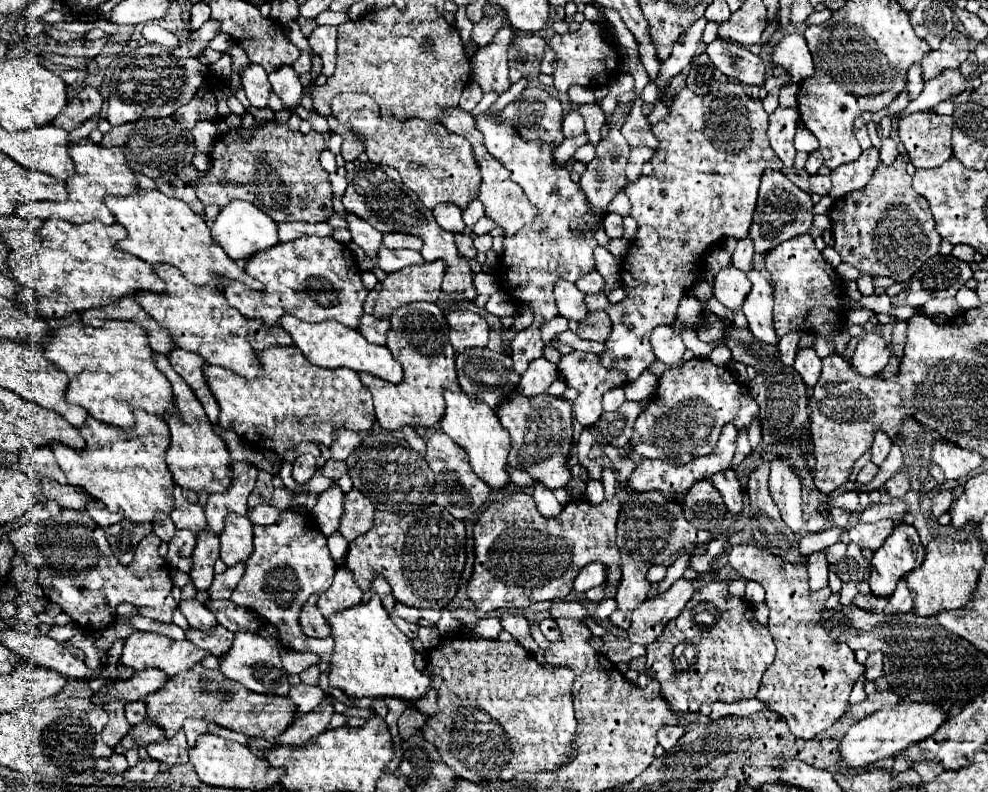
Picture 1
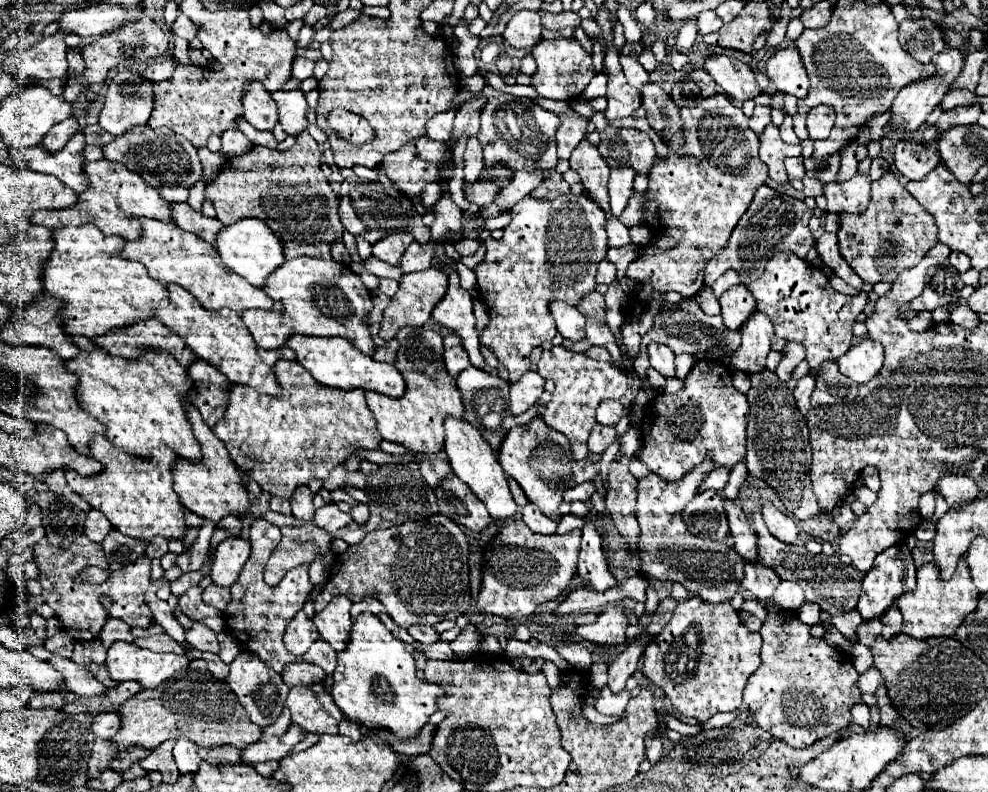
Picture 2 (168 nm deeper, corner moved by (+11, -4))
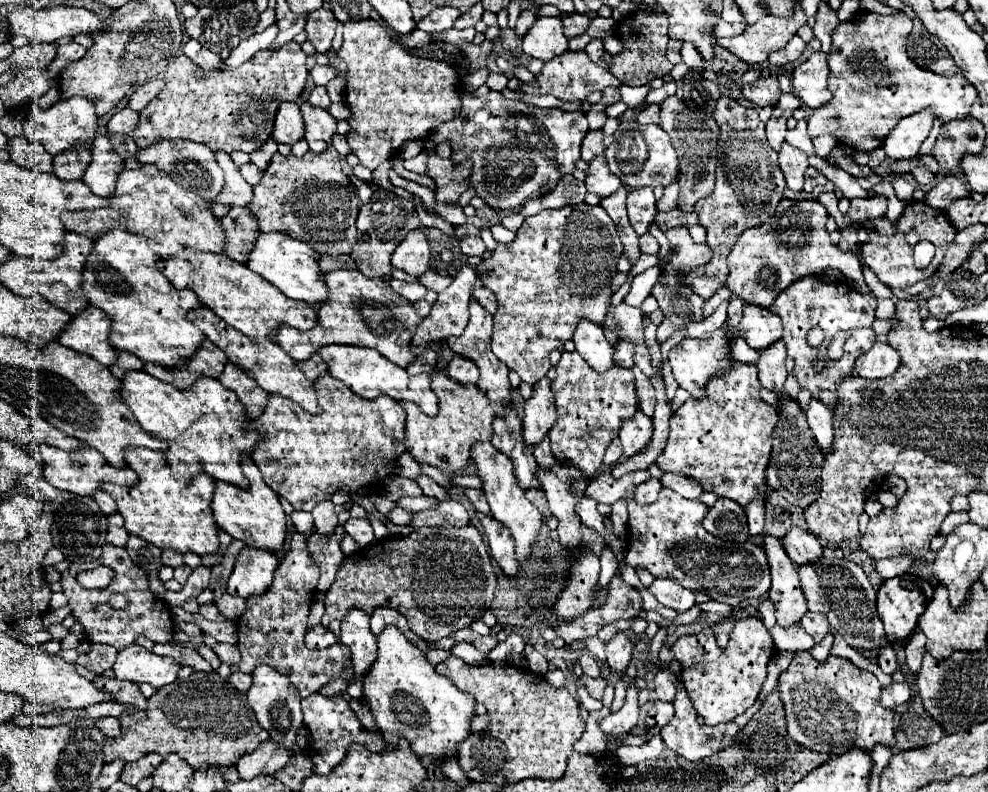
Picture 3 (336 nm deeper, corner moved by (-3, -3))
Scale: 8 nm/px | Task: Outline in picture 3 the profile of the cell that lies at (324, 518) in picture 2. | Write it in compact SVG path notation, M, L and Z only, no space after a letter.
M350 518L346 524L344 524L344 530L346 534L350 534L362 548L370 546L374 542L374 532L372 532L372 526L370 526L370 520L368 518Z

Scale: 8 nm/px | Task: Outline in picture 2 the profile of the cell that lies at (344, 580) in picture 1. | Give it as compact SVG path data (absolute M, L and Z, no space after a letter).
M340 595L334 597L322 613L316 613L314 625L324 641L328 641L334 651L344 651L348 645L350 629L352 629L352 619L350 619L350 607L352 603L348 597Z

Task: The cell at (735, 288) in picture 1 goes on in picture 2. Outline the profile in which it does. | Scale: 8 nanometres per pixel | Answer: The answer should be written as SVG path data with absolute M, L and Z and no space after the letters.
M744 285L728 289L720 297L720 305L722 305L724 325L732 331L738 331L740 325L744 325L744 321L748 321L748 317L756 311L756 301Z

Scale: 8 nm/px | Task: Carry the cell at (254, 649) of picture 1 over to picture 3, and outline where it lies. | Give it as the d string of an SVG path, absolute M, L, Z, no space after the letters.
M260 664L252 672L252 686L248 690L248 704L256 714L258 724L270 732L270 738L280 744L290 744L294 752L298 750L296 744L296 730L302 726L302 712L300 712L300 692L290 684L288 676L282 676L274 668Z

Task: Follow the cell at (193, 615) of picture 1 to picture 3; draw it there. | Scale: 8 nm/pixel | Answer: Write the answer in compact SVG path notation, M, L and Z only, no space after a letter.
M218 642L212 650L214 650L214 652L218 654L218 658L220 658L222 662L226 662L228 666L234 666L234 664L240 662L240 652L238 652L238 648L236 648L234 644L222 644L222 642Z

